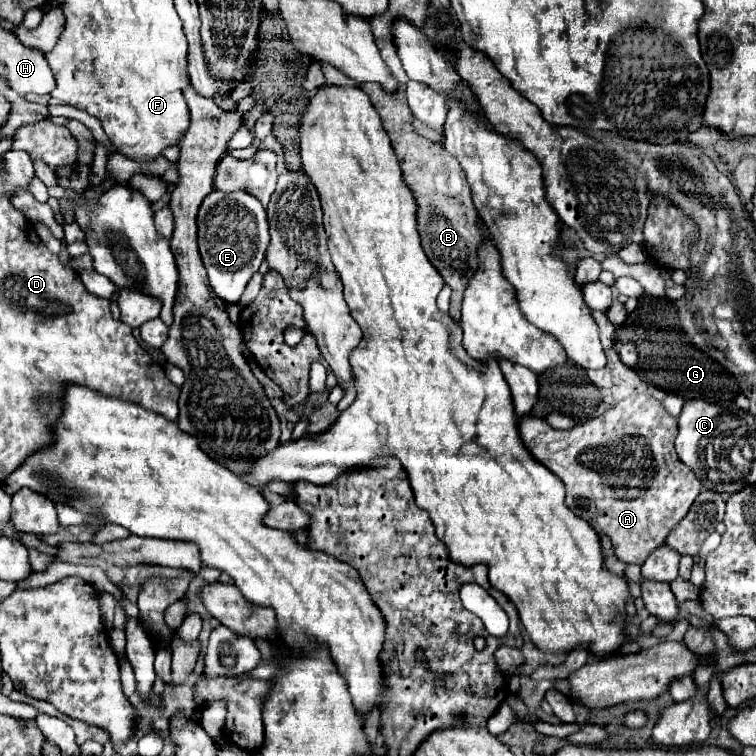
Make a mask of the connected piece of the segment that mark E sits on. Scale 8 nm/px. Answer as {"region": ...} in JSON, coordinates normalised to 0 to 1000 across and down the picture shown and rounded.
{"region":[[[282,251],[263,275],[261,299],[263,299],[263,333],[266,333],[266,341],[269,341],[269,349],[274,354],[276,373],[279,373],[284,389],[292,392],[300,402],[313,402],[324,378],[327,378],[327,373],[343,357],[343,352],[351,341],[351,333],[356,328],[358,315],[356,315],[356,296],[353,296],[351,275],[340,267],[340,262],[335,262],[324,254],[298,257],[298,254]]]}

